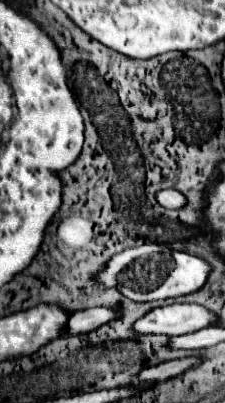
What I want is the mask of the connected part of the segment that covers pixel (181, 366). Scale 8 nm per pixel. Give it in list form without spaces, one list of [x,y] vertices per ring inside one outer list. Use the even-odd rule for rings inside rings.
[[[189,356],[189,358],[183,358],[183,360],[169,360],[169,362],[163,362],[163,364],[157,364],[157,366],[147,366],[143,370],[139,370],[137,374],[137,380],[139,382],[149,382],[149,380],[167,380],[175,374],[181,374],[185,372],[185,366],[193,366],[197,364],[197,358]]]

